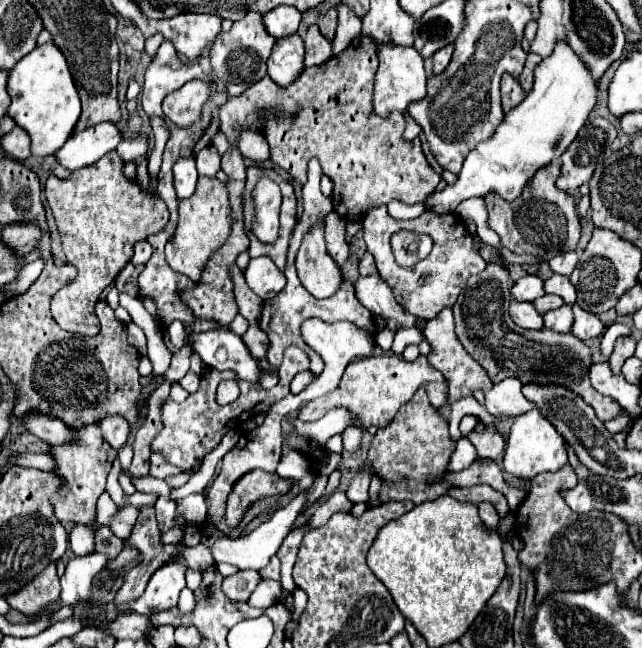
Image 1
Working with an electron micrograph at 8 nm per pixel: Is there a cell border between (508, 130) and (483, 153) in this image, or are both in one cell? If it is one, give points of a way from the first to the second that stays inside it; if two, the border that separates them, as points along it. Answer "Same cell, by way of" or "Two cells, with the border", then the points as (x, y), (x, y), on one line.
Same cell, by way of (496, 144)

